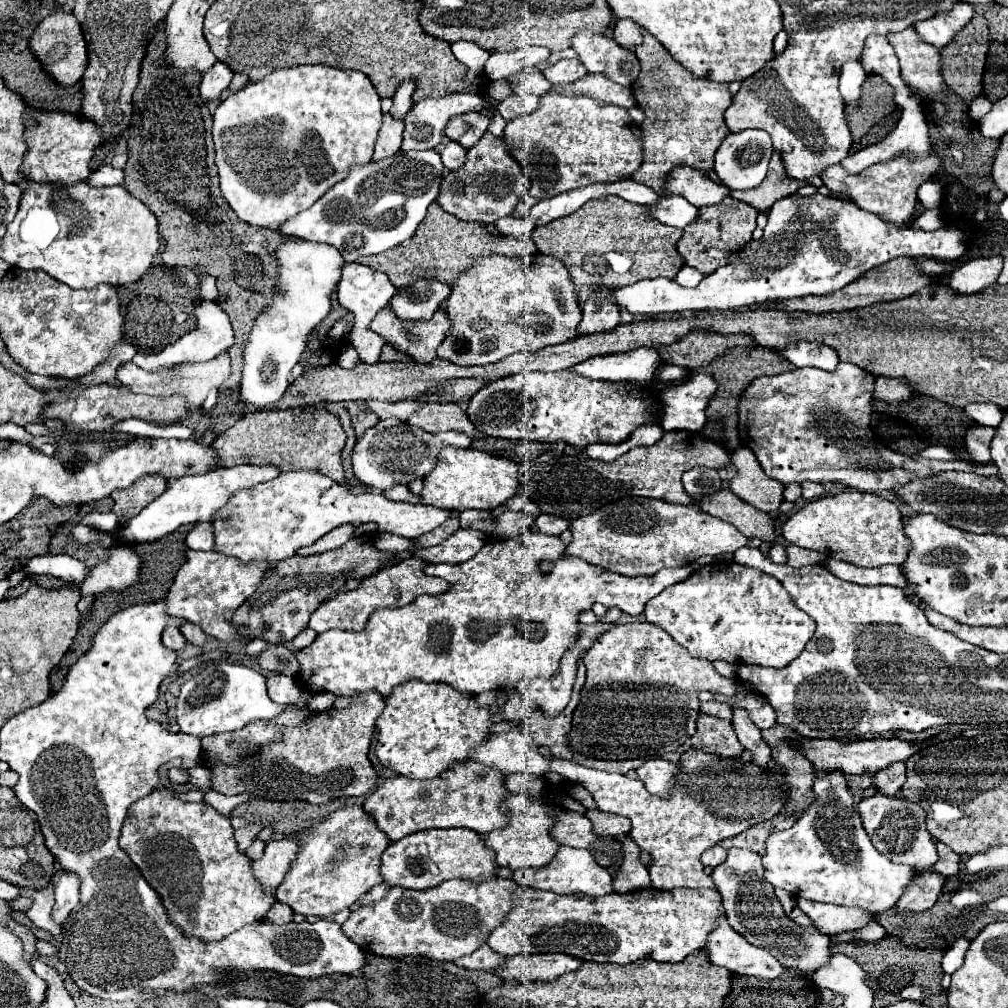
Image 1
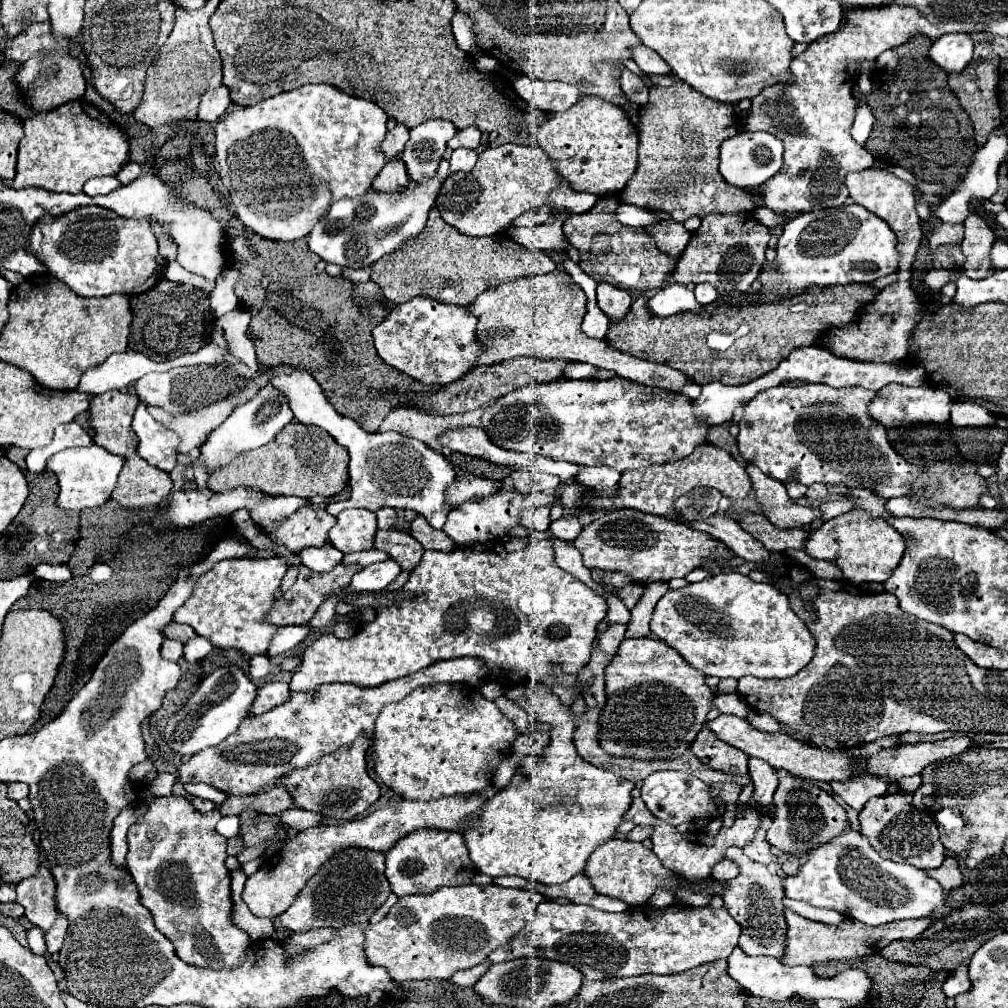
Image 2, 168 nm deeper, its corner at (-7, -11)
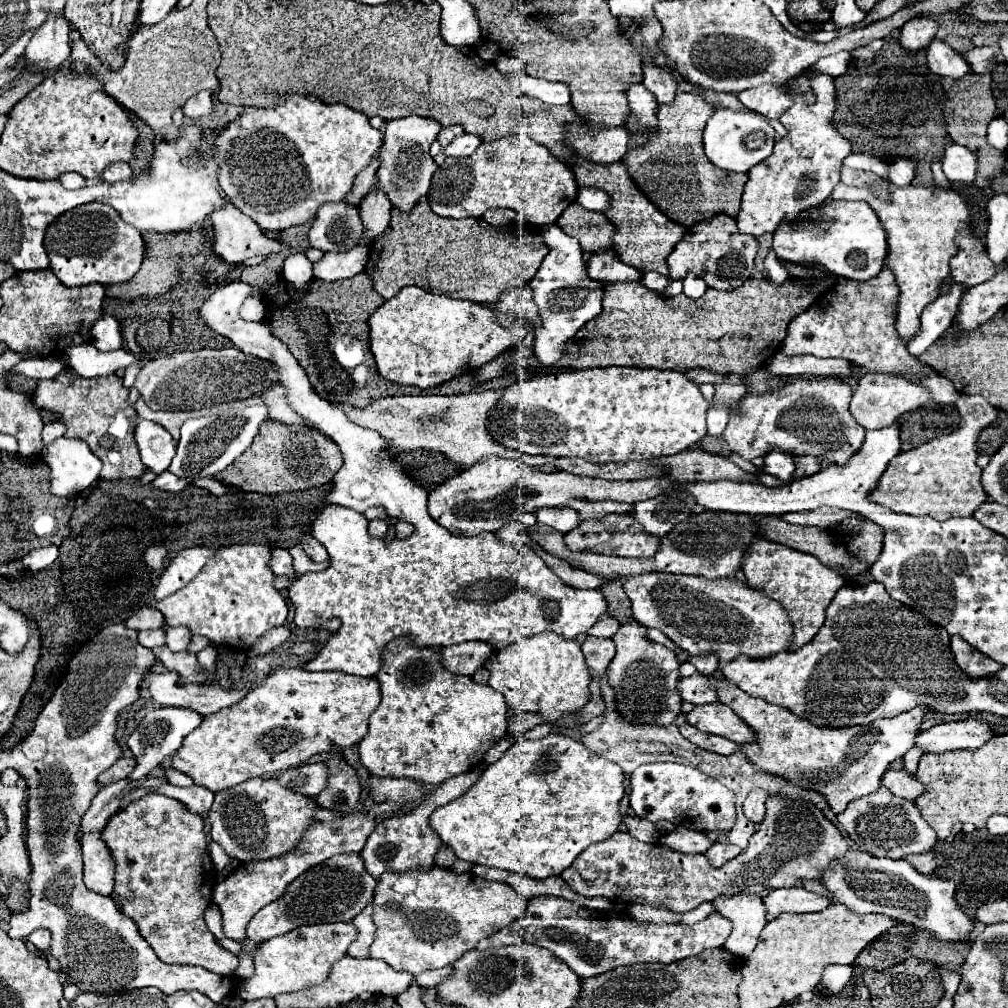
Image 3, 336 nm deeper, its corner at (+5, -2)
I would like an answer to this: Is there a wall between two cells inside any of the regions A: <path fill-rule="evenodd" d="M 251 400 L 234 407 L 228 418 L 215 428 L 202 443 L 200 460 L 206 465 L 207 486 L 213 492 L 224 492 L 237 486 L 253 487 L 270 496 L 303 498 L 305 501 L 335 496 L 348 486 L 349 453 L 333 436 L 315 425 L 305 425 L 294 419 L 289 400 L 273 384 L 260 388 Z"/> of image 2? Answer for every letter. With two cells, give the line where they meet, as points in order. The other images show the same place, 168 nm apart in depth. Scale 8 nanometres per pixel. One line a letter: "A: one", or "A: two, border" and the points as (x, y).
A: two, border (294, 420), (286, 424), (268, 442), (236, 455), (227, 464), (208, 473)

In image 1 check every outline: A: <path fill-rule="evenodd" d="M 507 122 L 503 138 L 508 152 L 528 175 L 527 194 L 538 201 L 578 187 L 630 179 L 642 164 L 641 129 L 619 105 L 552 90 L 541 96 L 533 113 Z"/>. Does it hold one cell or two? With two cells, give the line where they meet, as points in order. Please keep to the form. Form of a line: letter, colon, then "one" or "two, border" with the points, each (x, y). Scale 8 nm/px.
A: one

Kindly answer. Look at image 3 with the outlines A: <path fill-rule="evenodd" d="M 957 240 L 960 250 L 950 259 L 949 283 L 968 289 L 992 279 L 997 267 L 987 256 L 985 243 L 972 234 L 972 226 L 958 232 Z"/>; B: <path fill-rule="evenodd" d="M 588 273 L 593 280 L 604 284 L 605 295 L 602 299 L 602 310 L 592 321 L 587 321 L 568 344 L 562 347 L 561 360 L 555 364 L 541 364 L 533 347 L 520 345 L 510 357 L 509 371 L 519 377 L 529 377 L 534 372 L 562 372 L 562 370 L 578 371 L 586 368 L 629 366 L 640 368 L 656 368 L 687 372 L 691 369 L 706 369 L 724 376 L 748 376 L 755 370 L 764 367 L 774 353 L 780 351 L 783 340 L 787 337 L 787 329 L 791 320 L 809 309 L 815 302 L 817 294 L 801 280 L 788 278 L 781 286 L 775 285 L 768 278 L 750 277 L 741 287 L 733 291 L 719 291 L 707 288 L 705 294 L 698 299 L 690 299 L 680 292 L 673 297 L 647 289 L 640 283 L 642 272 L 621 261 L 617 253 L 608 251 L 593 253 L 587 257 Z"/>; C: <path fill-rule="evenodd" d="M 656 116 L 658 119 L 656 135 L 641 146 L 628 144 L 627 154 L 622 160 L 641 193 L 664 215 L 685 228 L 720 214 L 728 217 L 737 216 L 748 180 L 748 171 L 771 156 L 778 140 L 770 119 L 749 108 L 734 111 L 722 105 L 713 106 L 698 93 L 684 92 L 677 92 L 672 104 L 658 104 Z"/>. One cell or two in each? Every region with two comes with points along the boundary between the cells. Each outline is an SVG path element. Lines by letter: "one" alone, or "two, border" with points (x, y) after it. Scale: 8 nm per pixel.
A: one
B: two, border (639, 282), (620, 281), (608, 283), (605, 286)
C: two, border (714, 106), (701, 133), (703, 152), (719, 168), (747, 173)

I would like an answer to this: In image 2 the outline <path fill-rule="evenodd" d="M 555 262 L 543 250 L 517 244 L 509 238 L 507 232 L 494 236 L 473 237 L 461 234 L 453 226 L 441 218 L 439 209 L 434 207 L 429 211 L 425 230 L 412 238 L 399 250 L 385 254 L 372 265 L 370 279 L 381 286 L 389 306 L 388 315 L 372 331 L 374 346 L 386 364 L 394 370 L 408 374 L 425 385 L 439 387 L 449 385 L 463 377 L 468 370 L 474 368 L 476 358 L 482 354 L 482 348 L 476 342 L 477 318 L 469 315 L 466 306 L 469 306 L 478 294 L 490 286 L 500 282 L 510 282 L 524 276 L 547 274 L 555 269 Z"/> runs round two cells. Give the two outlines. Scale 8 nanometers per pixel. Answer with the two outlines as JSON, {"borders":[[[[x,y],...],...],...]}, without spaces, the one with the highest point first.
{"borders":[[[[439,209],[429,211],[425,230],[399,250],[385,254],[372,265],[370,279],[381,286],[387,304],[398,305],[423,296],[442,304],[466,307],[490,286],[524,276],[547,274],[555,262],[543,250],[517,244],[507,232],[473,237],[461,234],[441,218]]],[[[416,296],[405,304],[389,306],[388,315],[372,331],[374,346],[386,364],[394,370],[408,374],[425,385],[439,387],[449,385],[463,377],[468,370],[474,368],[476,358],[482,354],[482,348],[476,342],[477,318],[467,313],[466,307],[442,304],[423,296]]]]}

